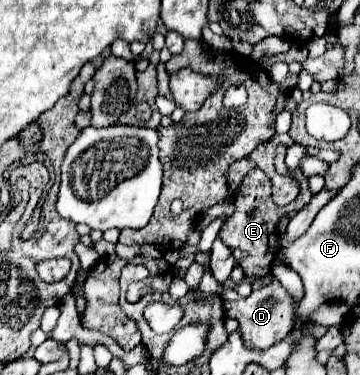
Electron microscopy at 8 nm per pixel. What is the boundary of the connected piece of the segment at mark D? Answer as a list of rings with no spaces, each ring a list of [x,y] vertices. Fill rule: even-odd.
[[[276,278],[268,286],[254,290],[248,298],[242,298],[236,292],[228,290],[222,294],[222,300],[224,300],[226,316],[236,318],[240,322],[242,338],[244,338],[246,346],[252,350],[264,350],[264,348],[284,340],[296,324],[296,320],[294,320],[294,308],[296,308],[294,298],[286,292],[286,288],[282,288],[282,284]]]

